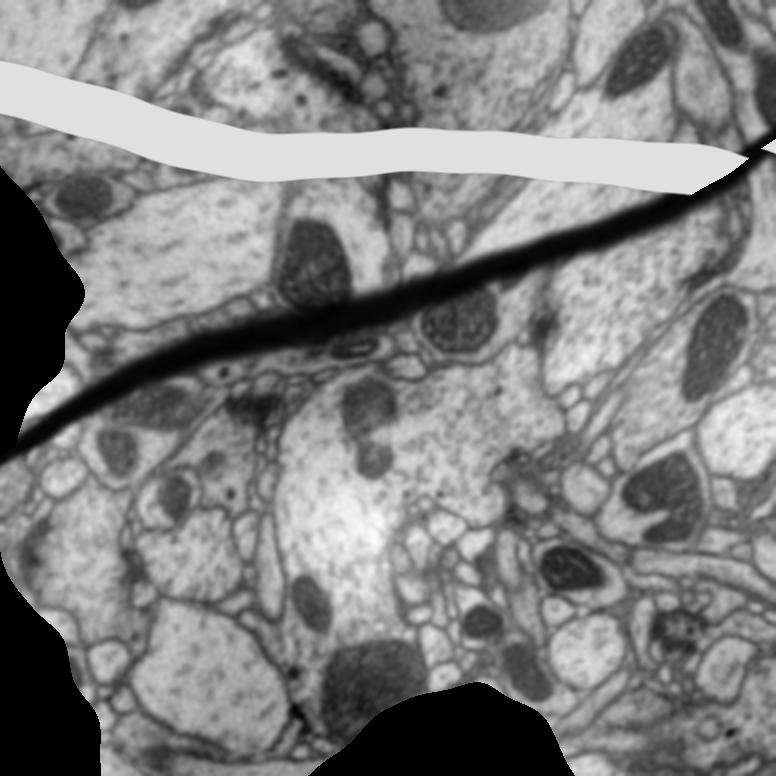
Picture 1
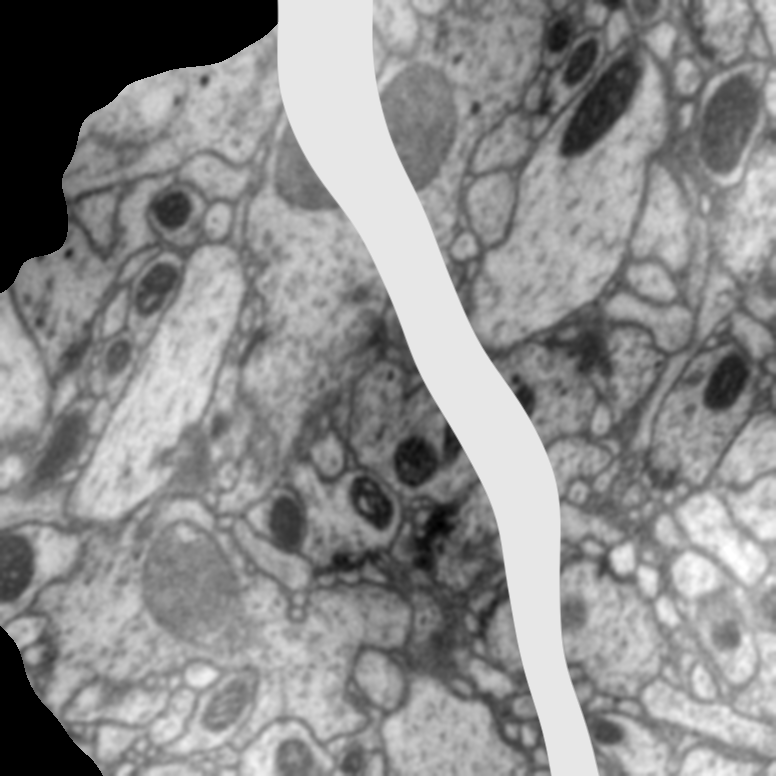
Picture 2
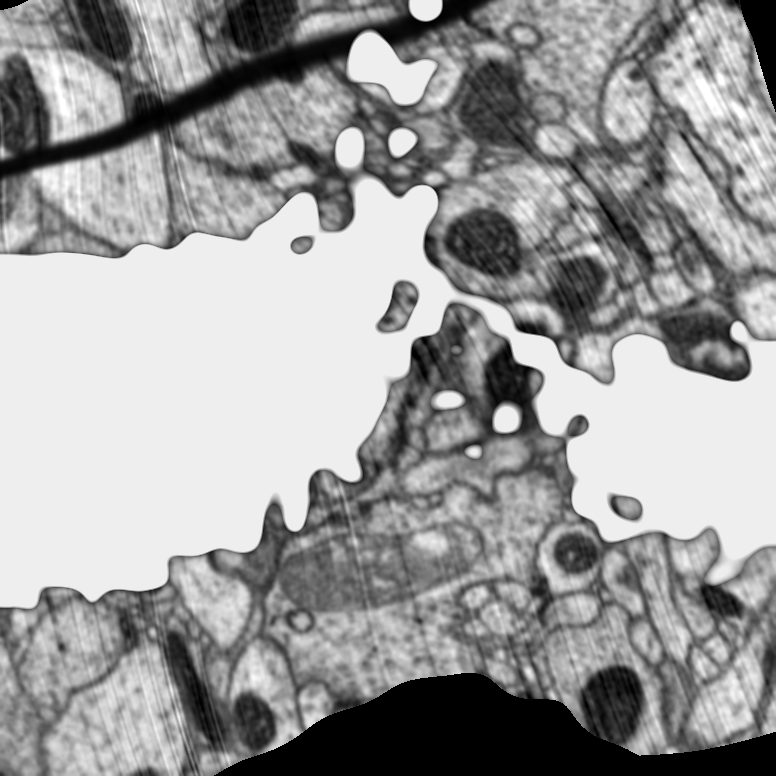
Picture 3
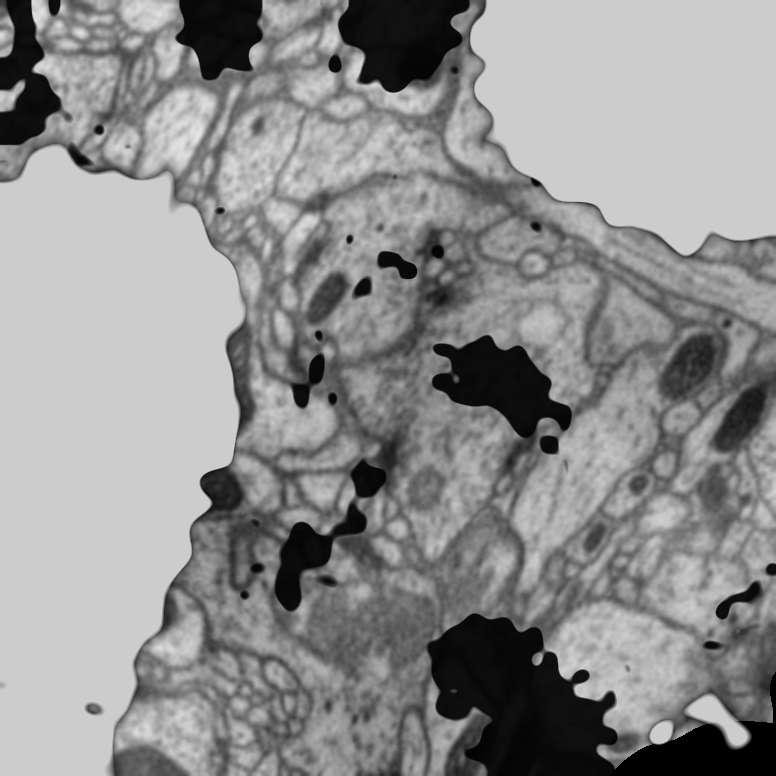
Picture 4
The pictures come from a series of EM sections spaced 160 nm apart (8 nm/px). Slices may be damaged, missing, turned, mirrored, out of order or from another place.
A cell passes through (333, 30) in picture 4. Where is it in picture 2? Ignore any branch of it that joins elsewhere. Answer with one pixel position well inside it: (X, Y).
(703, 412)

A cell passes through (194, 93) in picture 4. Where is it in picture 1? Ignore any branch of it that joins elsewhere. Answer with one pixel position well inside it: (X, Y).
(738, 439)

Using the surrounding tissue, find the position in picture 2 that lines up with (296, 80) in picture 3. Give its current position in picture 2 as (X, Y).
(705, 418)

